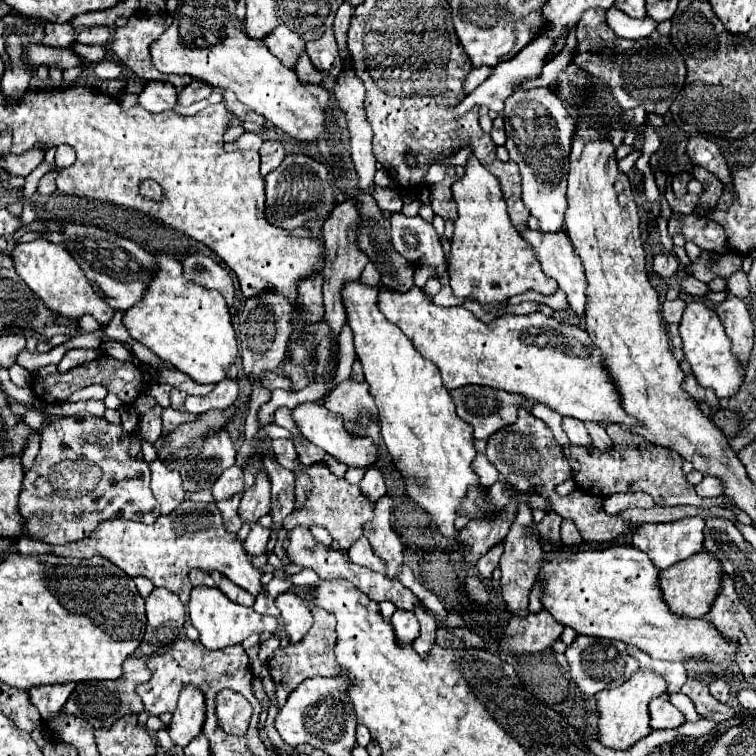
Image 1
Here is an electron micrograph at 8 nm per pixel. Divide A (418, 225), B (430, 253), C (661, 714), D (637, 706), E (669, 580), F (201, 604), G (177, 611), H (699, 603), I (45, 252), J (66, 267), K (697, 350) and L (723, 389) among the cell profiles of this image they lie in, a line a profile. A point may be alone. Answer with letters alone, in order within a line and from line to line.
A B
C
D
E H
F
G
I J
K L

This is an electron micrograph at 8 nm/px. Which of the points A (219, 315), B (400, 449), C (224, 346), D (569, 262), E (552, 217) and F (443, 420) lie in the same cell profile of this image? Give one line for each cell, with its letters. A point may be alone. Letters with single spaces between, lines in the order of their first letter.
A C
B F
D
E

